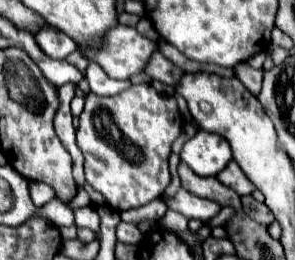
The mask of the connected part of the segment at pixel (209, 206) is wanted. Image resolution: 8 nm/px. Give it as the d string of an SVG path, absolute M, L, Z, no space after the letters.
M183 187L177 191L175 197L171 197L167 201L167 207L183 213L189 219L201 219L201 221L209 221L209 219L213 219L221 211L219 203L195 197L187 189L183 189Z

